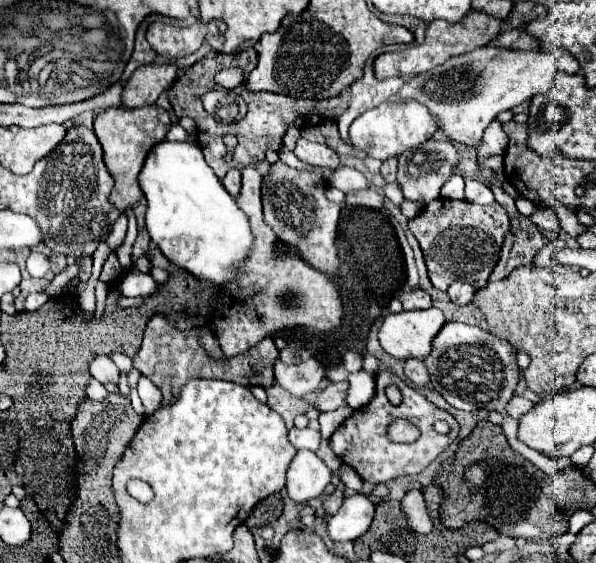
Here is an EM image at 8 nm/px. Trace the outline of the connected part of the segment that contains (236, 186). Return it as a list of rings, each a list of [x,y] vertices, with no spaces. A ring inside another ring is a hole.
[[[231,168],[227,172],[227,176],[223,178],[223,186],[227,188],[227,192],[231,196],[239,196],[239,190],[241,190],[241,170],[237,168]]]

